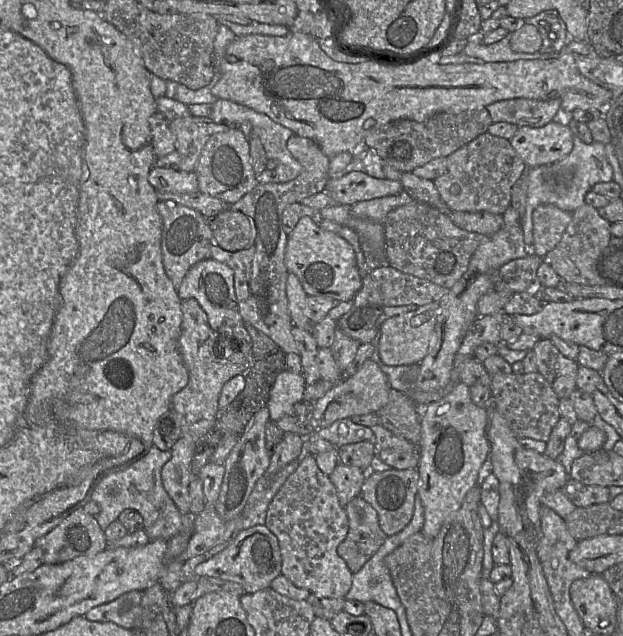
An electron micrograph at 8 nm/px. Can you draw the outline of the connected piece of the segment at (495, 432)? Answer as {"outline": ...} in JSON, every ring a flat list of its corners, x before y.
{"outline":[[493,408,489,410,487,438,490,443,491,471,499,481,497,522,500,530,507,537,514,539,522,551,536,550,541,538,541,500,547,493,559,490,565,485,569,479,566,470,558,460,523,448,507,421]]}

